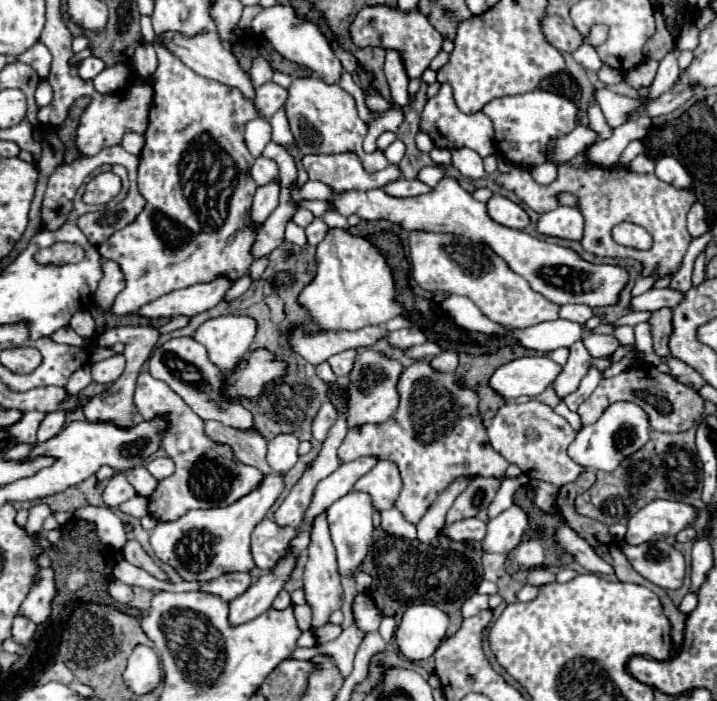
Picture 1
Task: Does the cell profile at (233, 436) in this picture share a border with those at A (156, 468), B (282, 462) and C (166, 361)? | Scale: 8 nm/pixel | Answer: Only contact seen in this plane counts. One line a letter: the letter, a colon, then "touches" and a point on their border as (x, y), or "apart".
A: apart
B: touches (266, 457)
C: touches (229, 426)

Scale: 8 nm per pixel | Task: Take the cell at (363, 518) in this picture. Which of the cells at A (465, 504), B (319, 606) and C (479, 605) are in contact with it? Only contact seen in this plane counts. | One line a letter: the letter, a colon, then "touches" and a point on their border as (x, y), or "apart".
A: apart
B: touches (332, 544)
C: apart

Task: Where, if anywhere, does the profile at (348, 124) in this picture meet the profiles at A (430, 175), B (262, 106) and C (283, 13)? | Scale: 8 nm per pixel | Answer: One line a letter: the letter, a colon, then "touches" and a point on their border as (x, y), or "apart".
A: apart
B: touches (287, 97)
C: touches (329, 82)

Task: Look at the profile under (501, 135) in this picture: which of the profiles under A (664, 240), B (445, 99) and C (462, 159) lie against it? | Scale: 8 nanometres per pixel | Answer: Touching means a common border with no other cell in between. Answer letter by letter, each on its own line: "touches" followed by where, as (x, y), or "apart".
A: touches (522, 167)
B: touches (488, 117)
C: apart

